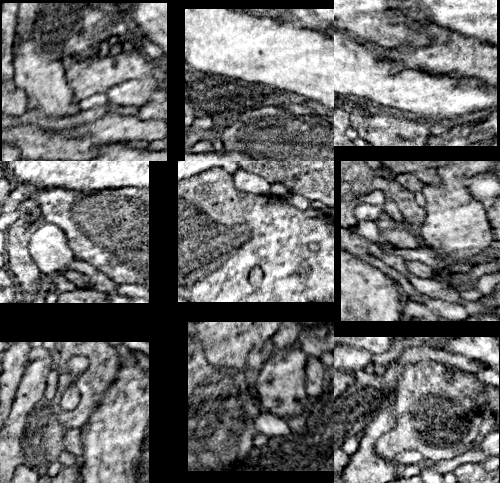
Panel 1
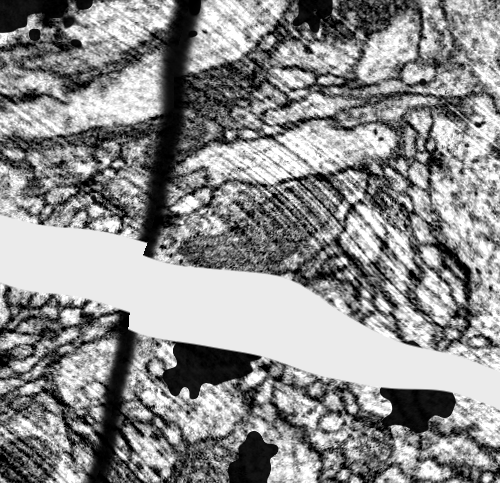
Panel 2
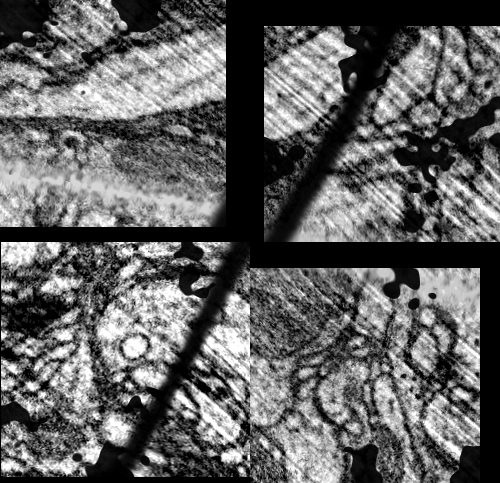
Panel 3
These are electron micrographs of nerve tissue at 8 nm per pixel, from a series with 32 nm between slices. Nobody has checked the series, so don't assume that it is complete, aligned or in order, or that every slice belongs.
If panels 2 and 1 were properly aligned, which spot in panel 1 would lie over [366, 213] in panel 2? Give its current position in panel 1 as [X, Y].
[45, 233]

